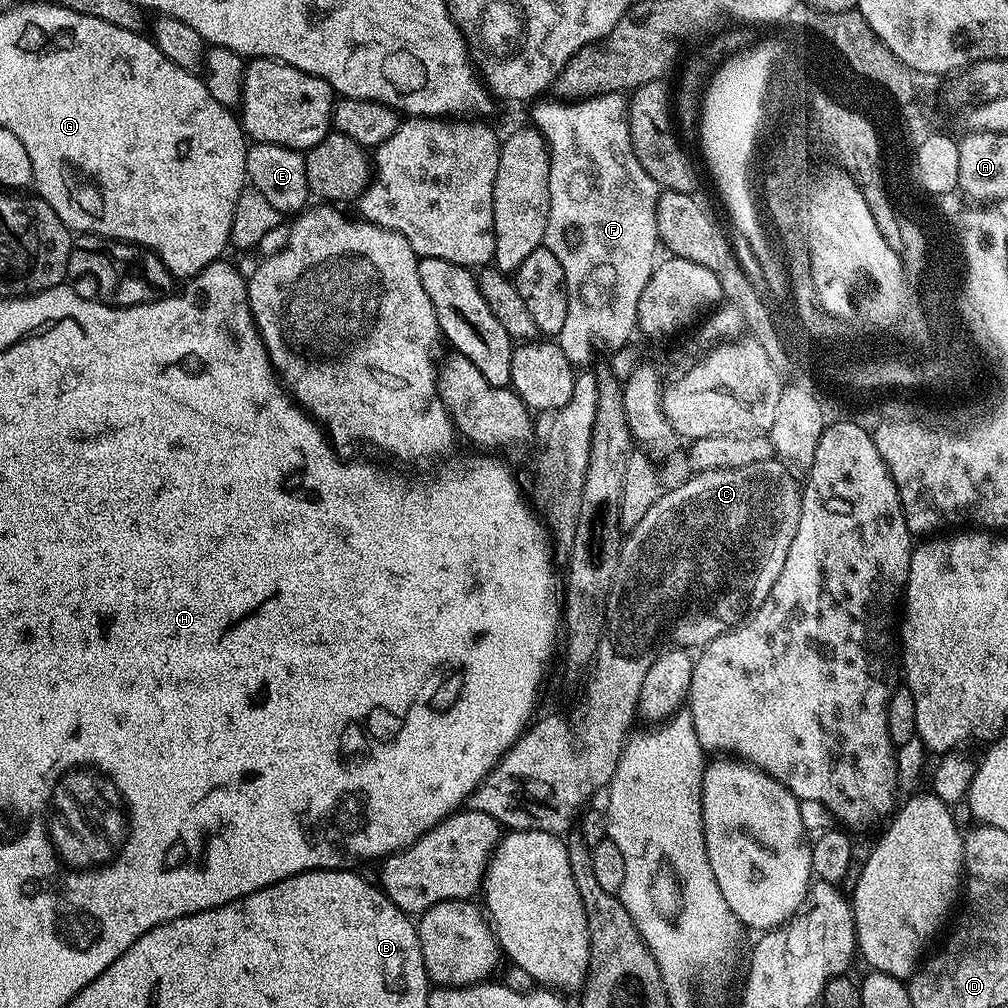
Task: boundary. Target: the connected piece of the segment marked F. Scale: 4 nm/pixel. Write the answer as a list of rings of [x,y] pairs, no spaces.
[[[623,91],[601,92],[587,98],[576,98],[571,102],[559,99],[533,103],[536,116],[564,116],[568,124],[560,129],[547,129],[549,141],[568,140],[569,152],[558,156],[558,174],[550,178],[550,214],[546,222],[544,244],[562,262],[562,274],[566,278],[568,309],[566,322],[562,326],[558,343],[573,366],[588,364],[596,348],[620,348],[637,331],[636,315],[642,290],[649,282],[658,260],[658,226],[656,207],[661,187],[646,174],[642,162],[634,154],[631,126],[628,124],[630,100]]]

